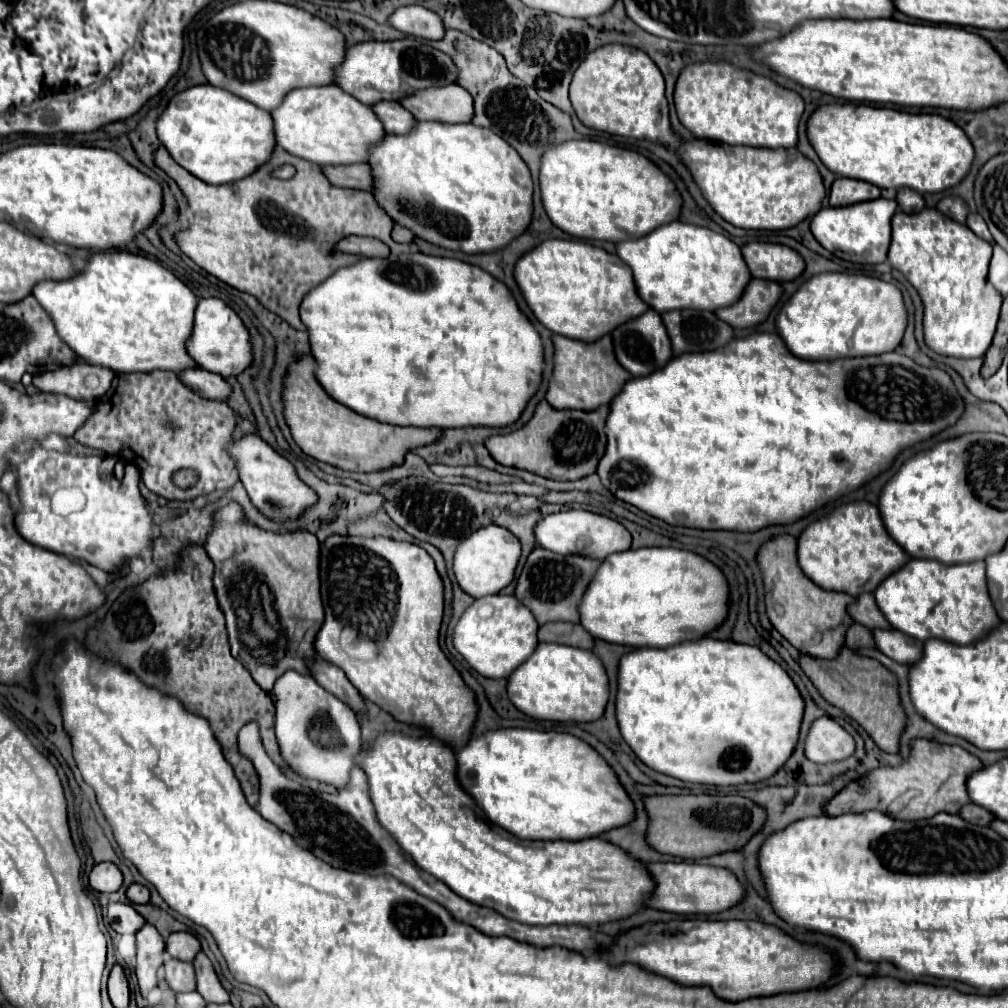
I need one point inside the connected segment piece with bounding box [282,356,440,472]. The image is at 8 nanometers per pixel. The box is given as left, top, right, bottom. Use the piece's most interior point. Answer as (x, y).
(326, 430)

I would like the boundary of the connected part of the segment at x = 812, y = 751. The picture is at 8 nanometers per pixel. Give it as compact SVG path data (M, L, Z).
M830 716L816 718L804 742L804 754L816 764L838 762L854 752L852 736Z

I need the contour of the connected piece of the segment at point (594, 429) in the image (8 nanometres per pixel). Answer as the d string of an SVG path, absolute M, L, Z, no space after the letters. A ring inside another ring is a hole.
M542 400L534 416L526 426L520 430L514 430L510 434L494 434L484 440L484 446L492 454L492 458L504 466L522 468L528 472L534 472L544 478L552 480L578 480L582 476L594 474L596 464L600 456L604 454L604 422L602 422L602 410L604 410L604 422L608 416L608 406L600 406L596 410L556 410L546 400ZM542 446L544 446L544 472L542 472ZM560 474L560 478L558 478Z

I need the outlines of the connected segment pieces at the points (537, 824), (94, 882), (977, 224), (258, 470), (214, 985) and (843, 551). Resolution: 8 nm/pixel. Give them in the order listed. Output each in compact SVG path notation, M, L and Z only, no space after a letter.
M528 728L488 730L456 750L456 778L466 794L482 808L488 820L518 838L532 840L582 840L608 832L634 818L634 806L606 760L572 734L540 732Z
M100 862L90 870L88 882L98 892L116 892L122 884L122 872L112 862Z
M970 214L968 216L968 228L976 234L976 236L980 236L980 238L984 238L986 242L990 242L990 244L994 244L994 240L992 240L992 234L990 234L990 230L988 230L988 226L986 226L986 222L978 216L978 214Z
M244 434L238 440L230 440L226 450L236 464L240 482L244 484L252 504L268 518L274 518L278 522L298 518L308 504L316 502L316 494L306 484L302 484L302 480L296 476L294 466L284 456L274 452L258 434Z
M200 952L194 958L194 970L196 970L196 992L206 1000L206 1002L216 1002L216 1004L226 1004L230 1000L228 992L222 988L212 962L206 958L204 952Z
M864 500L840 504L828 516L804 528L798 536L796 556L802 572L820 584L820 588L848 592L850 596L856 596L856 592L872 592L884 576L890 576L892 570L904 566L910 558L884 532L878 508Z

